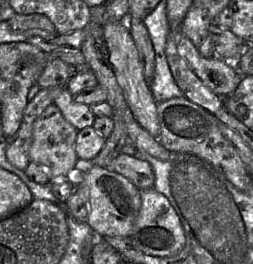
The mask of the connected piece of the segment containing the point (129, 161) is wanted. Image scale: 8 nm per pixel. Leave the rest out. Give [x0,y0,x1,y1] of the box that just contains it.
[106,154,155,190]

